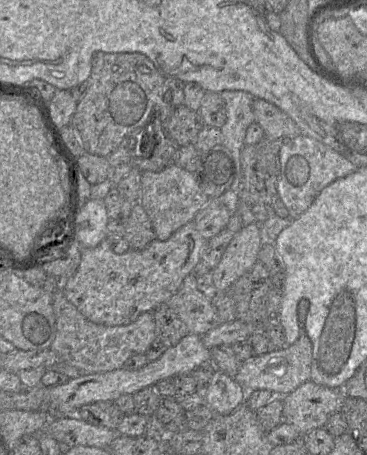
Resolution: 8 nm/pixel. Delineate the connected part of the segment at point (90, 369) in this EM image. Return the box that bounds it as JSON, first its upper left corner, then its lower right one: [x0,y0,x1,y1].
[50,282,156,375]

